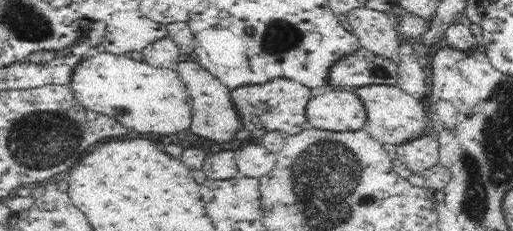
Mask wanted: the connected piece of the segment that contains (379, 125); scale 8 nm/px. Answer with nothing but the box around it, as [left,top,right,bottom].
[354,85,428,149]

